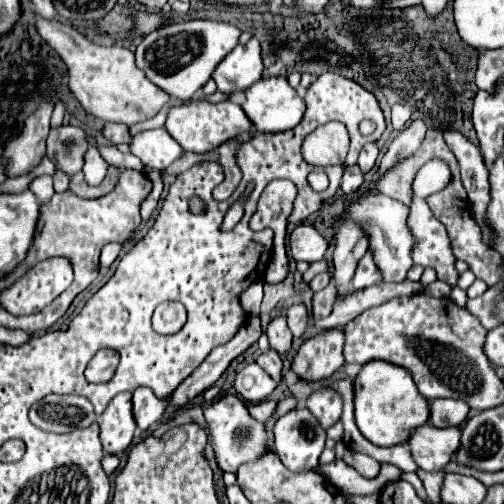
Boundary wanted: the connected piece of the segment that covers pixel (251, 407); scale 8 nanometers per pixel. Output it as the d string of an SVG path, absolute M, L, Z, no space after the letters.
M274 400L261 401L257 404L247 404L247 410L253 418L260 422L265 422L273 415L273 408L276 408L277 402Z

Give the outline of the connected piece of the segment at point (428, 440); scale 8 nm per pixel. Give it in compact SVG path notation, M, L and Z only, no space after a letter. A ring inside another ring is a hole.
M433 424L419 426L409 438L413 460L421 470L443 472L451 464L451 456L459 450L459 428L435 428Z

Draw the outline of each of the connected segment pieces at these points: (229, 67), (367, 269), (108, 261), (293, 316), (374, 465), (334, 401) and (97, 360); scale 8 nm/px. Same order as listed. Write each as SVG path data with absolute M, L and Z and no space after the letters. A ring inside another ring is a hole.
M251 38L245 46L235 46L235 50L223 58L213 72L213 80L217 82L219 92L233 96L255 84L261 78L261 72L261 48L259 42Z
M367 252L357 264L357 270L353 276L353 288L363 290L363 288L373 286L373 284L383 284L383 276L371 258L371 252Z
M107 244L107 246L103 246L103 250L101 250L101 266L109 268L117 260L119 252L121 252L121 244Z
M293 304L287 310L287 322L289 322L289 328L295 338L303 336L305 328L307 328L307 308L303 304Z
M351 450L345 452L343 460L345 460L349 466L353 466L360 475L367 479L375 478L377 474L379 474L379 470L381 470L381 464L379 464L377 460L369 458L369 456L365 456L365 454L351 452Z
M323 386L317 392L313 392L305 406L313 412L313 416L319 420L319 424L327 430L329 426L333 426L341 412L343 412L343 398L331 388L331 386Z
M99 350L91 362L87 364L87 370L85 370L85 378L89 382L107 382L111 380L111 376L115 374L115 368L119 364L119 354L115 350Z

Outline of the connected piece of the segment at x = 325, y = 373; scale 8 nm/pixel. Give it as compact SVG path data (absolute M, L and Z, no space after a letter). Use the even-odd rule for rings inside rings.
M341 330L319 332L305 340L291 362L291 370L305 382L319 382L331 378L343 364L345 336Z

